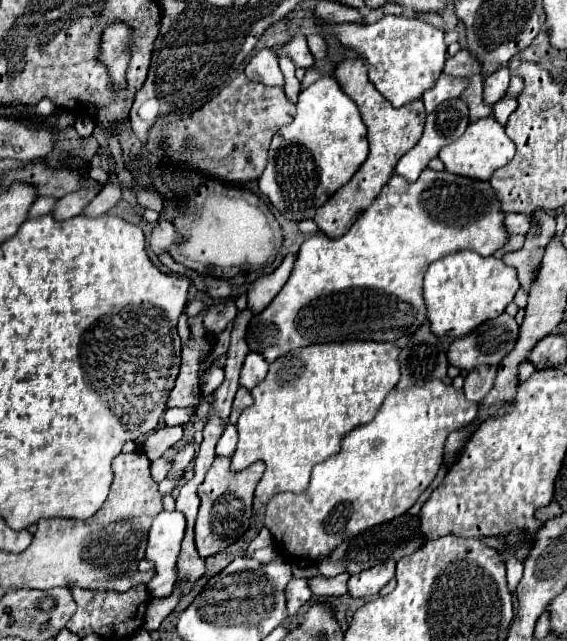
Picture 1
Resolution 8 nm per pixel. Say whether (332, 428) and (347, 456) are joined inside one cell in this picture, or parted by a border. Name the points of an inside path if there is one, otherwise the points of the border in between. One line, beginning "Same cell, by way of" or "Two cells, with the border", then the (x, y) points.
Two cells, with the border (311, 473), (318, 463), (326, 461), (326, 459), (340, 451), (340, 441), (348, 431), (351, 431), (358, 425), (369, 423), (372, 419)

